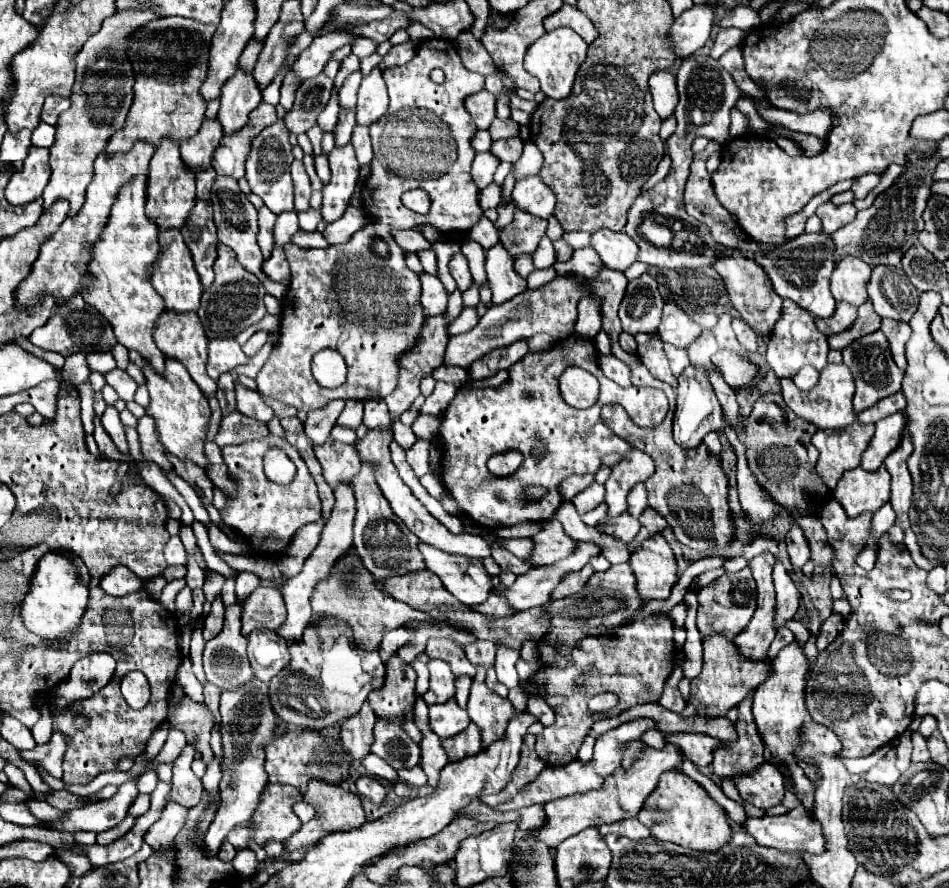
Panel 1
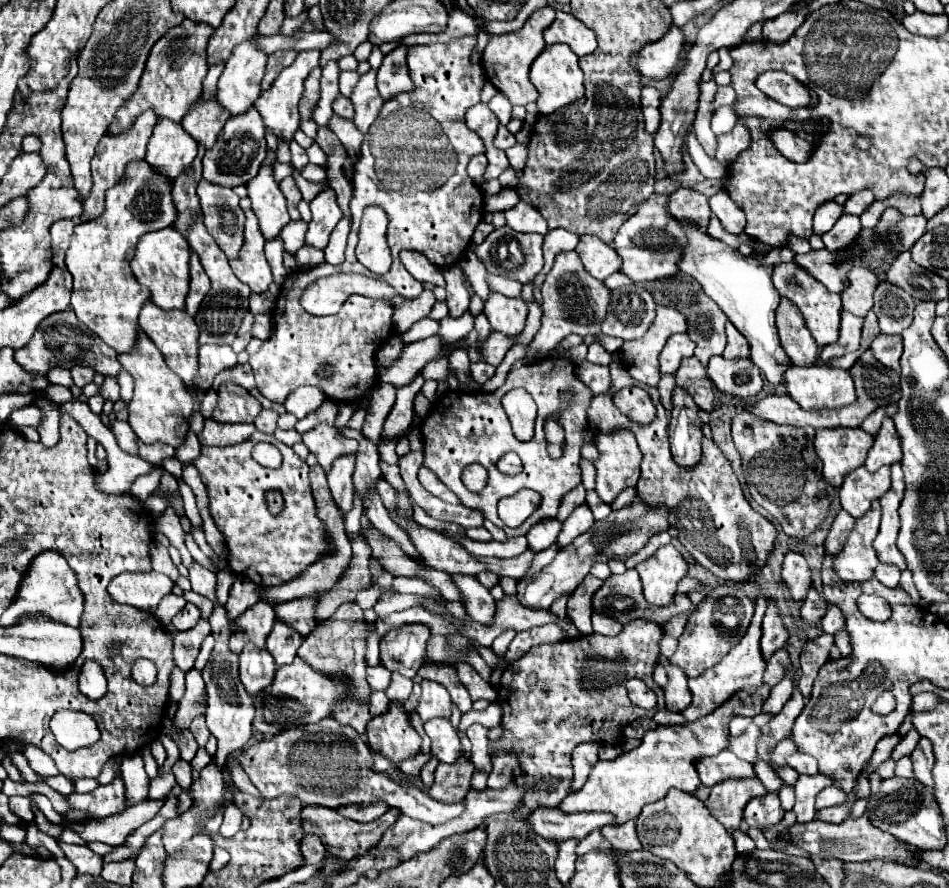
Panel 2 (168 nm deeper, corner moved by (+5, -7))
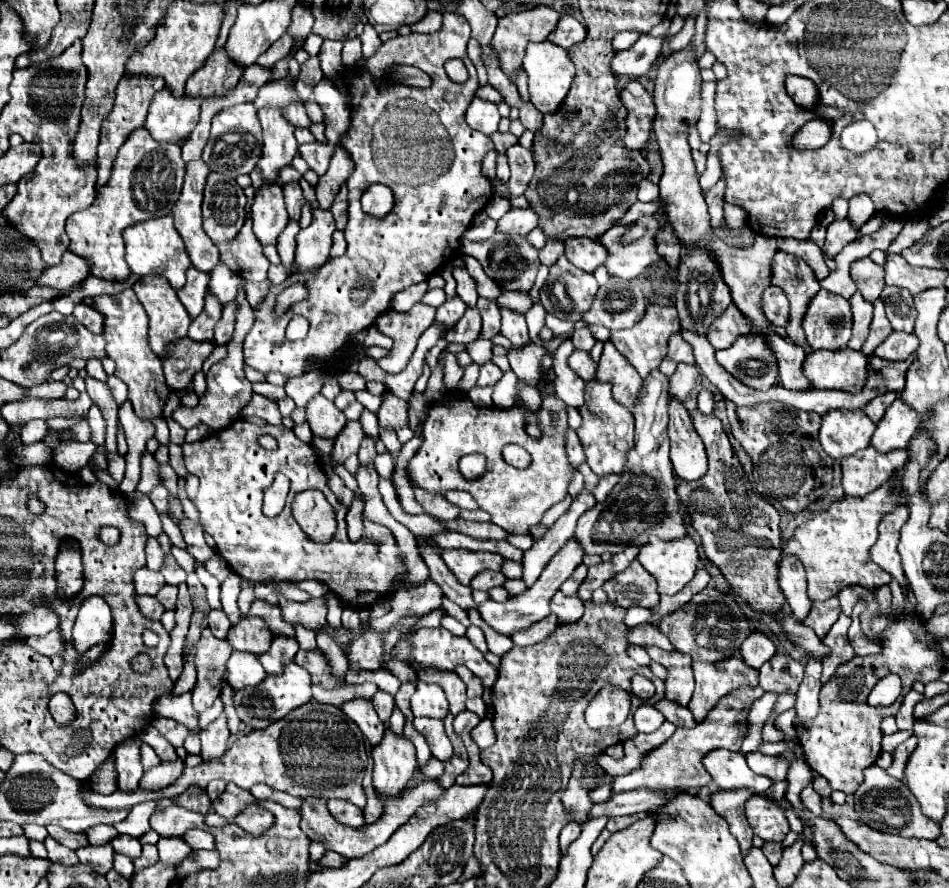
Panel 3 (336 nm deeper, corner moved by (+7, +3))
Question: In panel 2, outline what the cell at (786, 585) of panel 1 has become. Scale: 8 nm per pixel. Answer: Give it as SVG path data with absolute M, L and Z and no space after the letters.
M774 602L768 604L764 624L762 624L762 638L760 638L760 652L764 660L770 660L770 656L784 648L788 642L788 632L782 626L782 616Z

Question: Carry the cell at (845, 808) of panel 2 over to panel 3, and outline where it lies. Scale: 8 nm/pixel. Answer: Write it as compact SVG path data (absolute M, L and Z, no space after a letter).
M810 784L802 790L800 798L802 798L802 802L806 804L806 808L808 808L812 814L816 814L816 816L822 814L822 798L820 798L818 792L814 792L814 788L812 788Z

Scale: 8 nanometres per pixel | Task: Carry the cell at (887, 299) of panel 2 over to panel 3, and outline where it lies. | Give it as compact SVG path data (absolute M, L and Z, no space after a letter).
M886 286L882 290L880 300L886 306L886 318L890 320L892 328L912 332L914 320L916 320L916 308L914 308L912 294L908 290L904 290L904 288Z

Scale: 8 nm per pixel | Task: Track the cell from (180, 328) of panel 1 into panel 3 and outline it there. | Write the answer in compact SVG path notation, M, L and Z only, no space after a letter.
M144 276L132 284L132 290L136 292L136 296L138 296L140 304L144 306L148 320L150 320L150 346L152 346L152 350L160 358L168 356L168 348L172 344L176 344L176 340L186 338L186 332L188 332L192 318L188 316L184 304L176 296L176 290L168 284L168 280L164 280L164 276Z

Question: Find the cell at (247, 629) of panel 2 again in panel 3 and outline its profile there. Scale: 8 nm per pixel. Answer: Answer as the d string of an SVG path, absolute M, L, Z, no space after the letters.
M242 616L238 624L234 624L228 632L230 646L234 650L246 650L254 654L262 654L270 648L272 632L268 624L258 616Z

